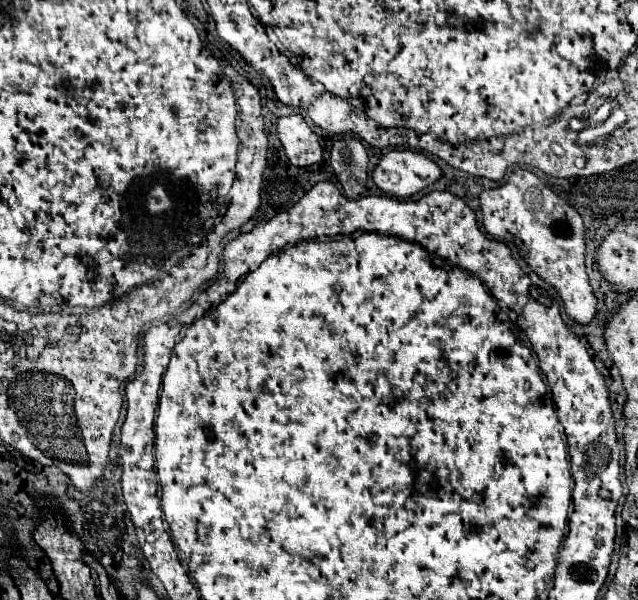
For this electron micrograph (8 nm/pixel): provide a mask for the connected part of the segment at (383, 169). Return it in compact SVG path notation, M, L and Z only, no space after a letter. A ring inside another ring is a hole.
M390 150L374 168L376 186L396 198L410 198L440 178L440 168L420 152Z

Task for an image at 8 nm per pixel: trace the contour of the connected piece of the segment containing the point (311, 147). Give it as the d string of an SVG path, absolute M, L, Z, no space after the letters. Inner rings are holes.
M300 114L278 120L278 136L288 160L294 166L312 166L322 160L318 136Z

